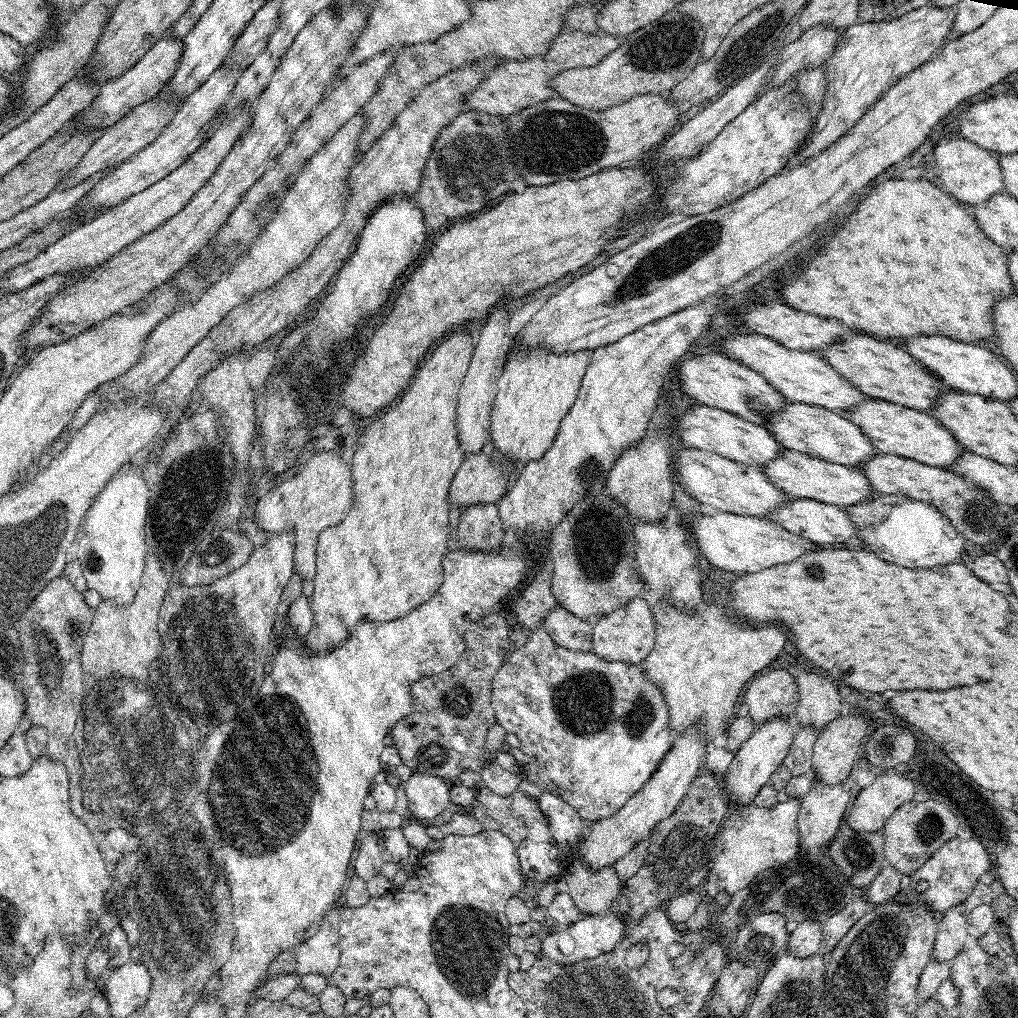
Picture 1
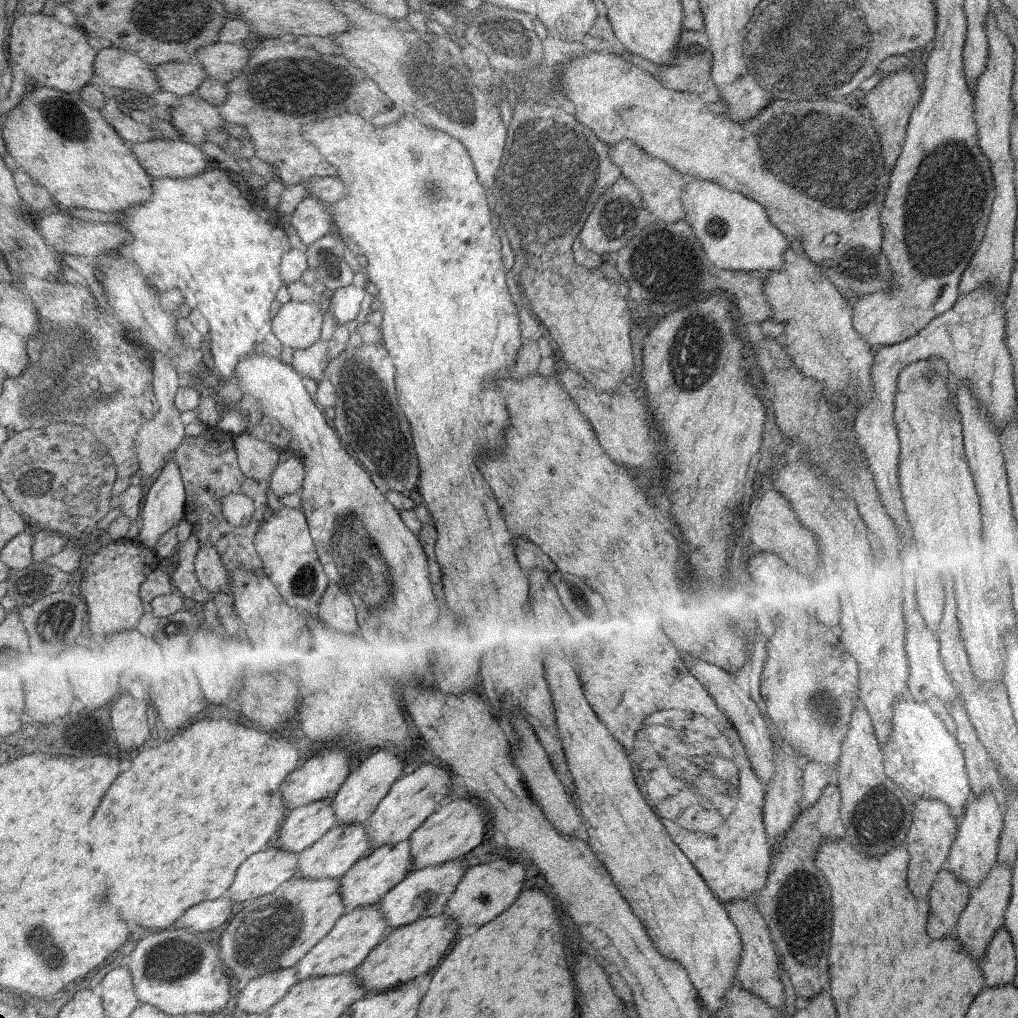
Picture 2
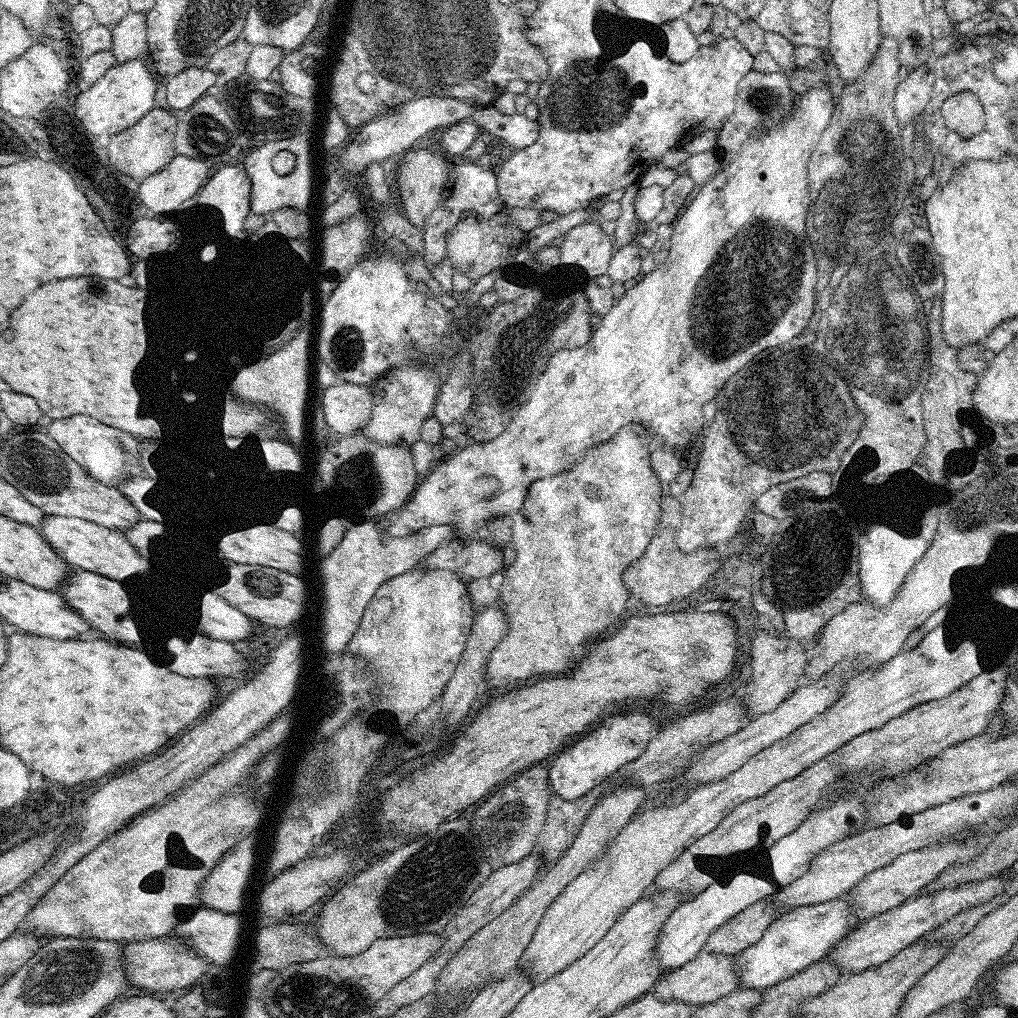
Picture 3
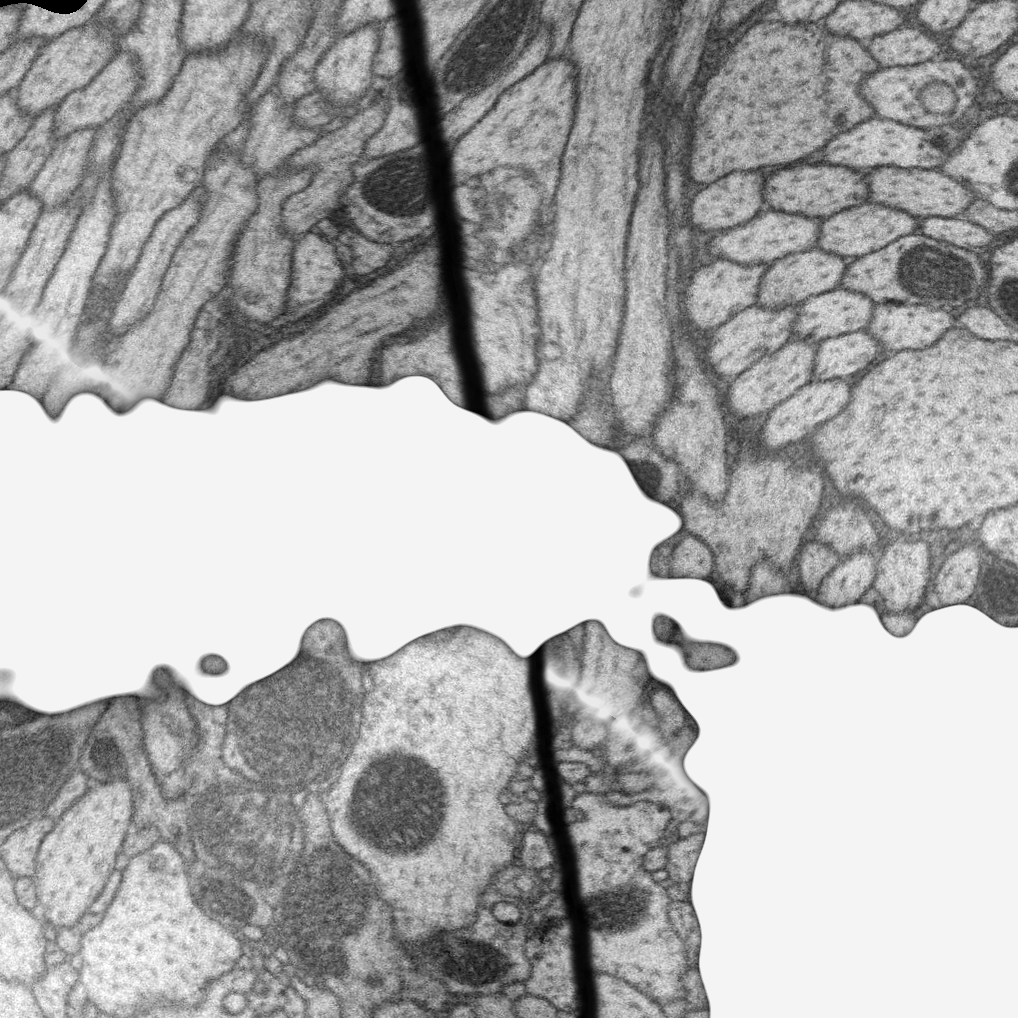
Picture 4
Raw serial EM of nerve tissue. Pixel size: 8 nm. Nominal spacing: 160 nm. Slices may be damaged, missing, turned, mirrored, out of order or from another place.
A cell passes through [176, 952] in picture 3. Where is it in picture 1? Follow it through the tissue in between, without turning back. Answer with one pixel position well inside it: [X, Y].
[838, 4]

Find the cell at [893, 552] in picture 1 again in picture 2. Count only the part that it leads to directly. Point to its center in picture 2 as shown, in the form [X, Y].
[261, 873]

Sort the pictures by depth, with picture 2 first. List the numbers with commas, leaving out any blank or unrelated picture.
2, 4, 3, 1

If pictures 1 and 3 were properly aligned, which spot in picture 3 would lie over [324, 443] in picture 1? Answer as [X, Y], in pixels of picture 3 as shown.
[676, 600]

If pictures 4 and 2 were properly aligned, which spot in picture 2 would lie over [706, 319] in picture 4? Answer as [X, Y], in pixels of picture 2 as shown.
[474, 783]

